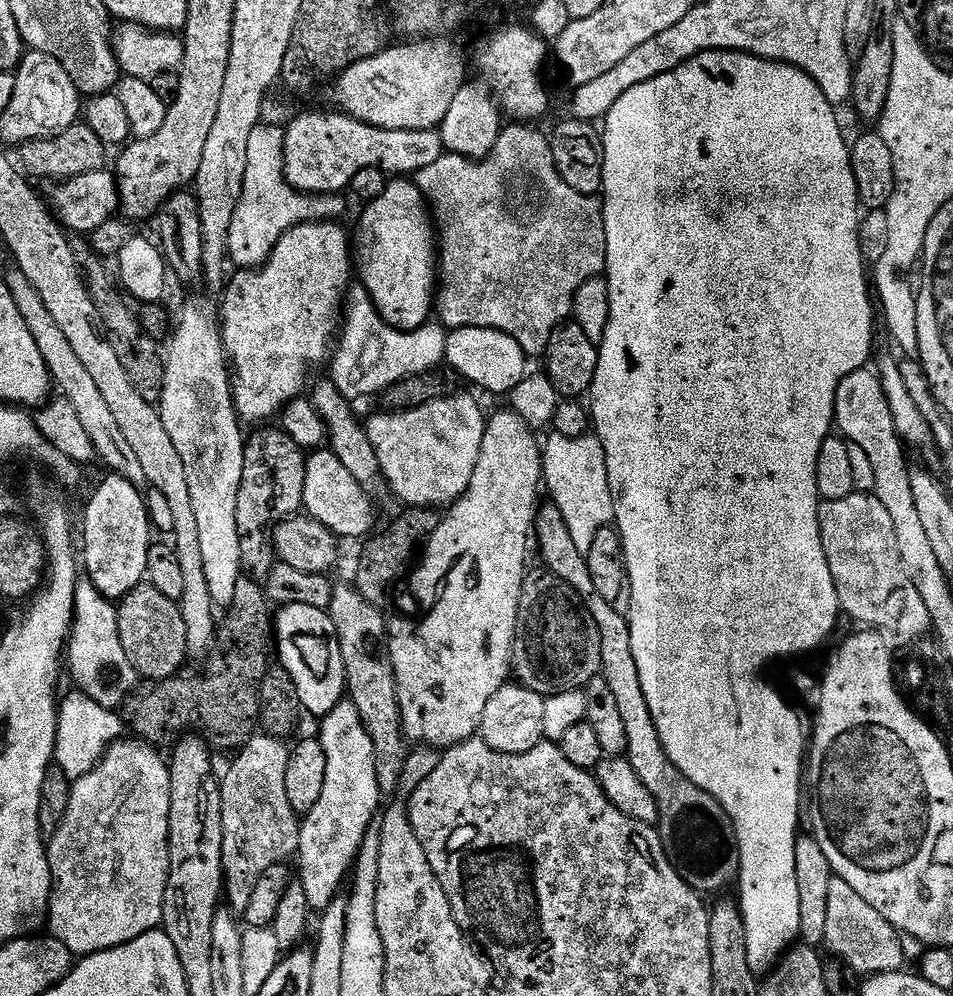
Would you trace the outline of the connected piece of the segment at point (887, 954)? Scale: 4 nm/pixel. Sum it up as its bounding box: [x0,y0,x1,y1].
[822,878,905,978]

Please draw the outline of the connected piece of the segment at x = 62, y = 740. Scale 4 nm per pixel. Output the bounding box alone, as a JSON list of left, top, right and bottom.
[55,692,124,781]

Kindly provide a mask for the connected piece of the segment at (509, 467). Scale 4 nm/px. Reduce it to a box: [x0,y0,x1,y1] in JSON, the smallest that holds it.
[386,410,544,750]

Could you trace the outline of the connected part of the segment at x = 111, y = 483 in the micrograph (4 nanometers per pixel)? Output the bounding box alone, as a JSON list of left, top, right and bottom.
[82,474,154,602]

